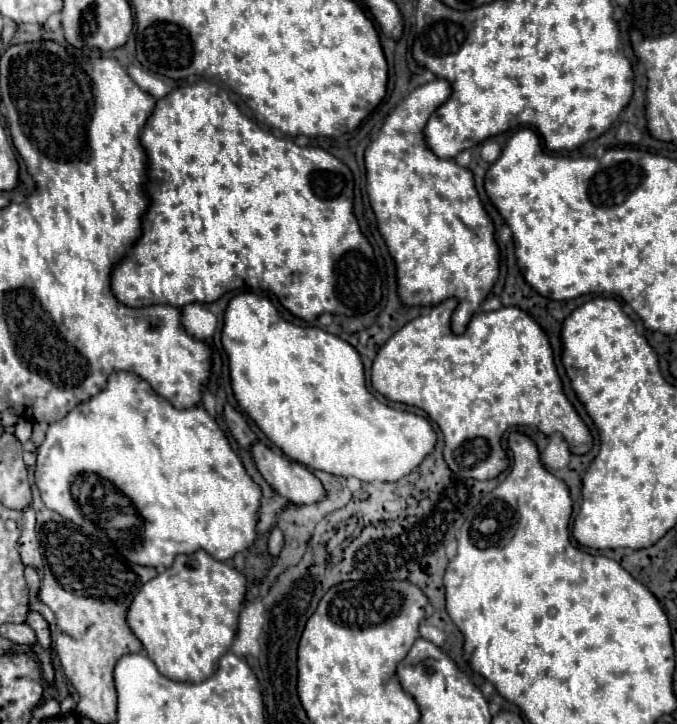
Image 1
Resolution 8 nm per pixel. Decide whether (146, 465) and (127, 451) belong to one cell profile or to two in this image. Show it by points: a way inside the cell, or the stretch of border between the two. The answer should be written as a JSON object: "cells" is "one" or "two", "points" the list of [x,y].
{"cells":"one","points":[[135,463]]}

